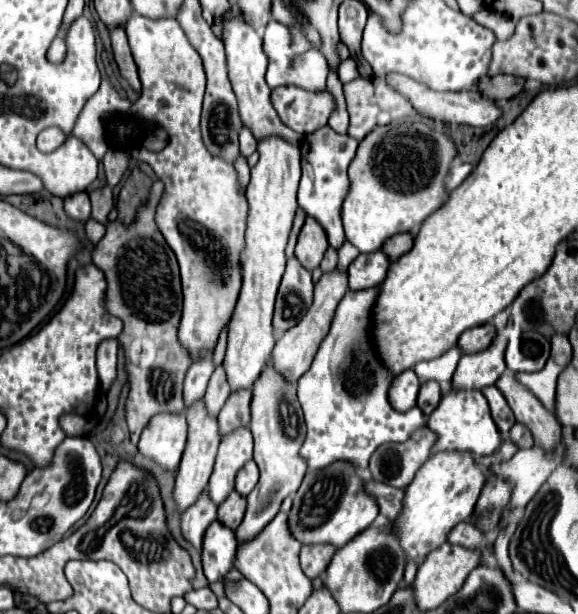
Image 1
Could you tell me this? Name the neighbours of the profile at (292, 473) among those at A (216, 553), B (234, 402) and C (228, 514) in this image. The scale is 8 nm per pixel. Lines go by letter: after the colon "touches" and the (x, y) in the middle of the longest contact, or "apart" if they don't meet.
A: touches (236, 538)
B: touches (249, 407)
C: touches (244, 514)

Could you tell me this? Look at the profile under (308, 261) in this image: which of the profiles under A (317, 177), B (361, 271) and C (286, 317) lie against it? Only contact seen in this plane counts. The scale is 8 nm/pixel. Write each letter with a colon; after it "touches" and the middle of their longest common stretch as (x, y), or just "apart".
A: touches (320, 227)
B: apart
C: touches (301, 263)

